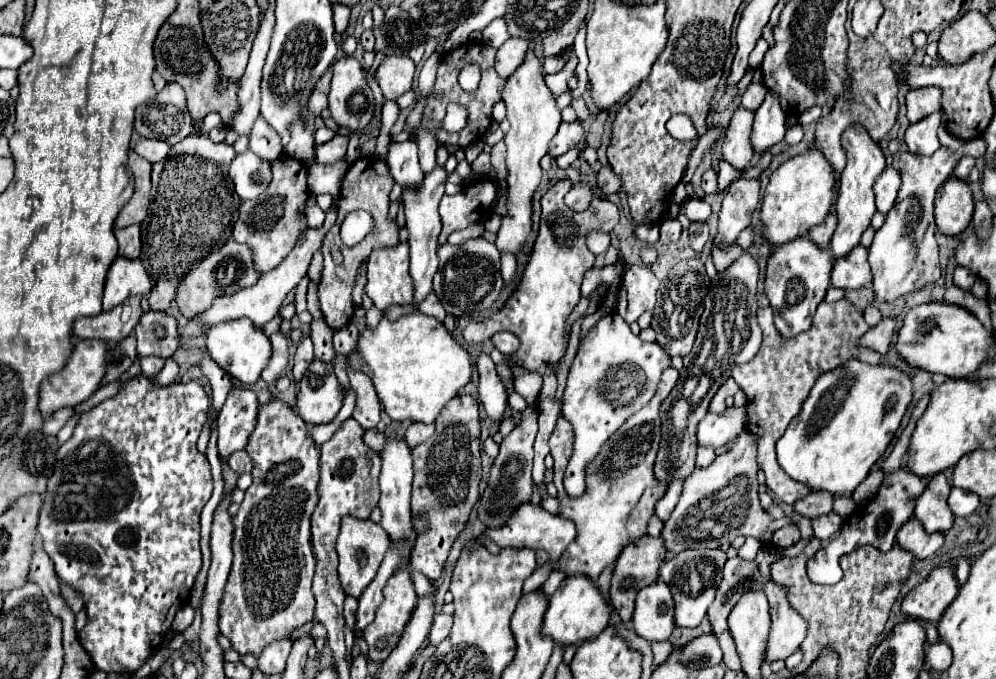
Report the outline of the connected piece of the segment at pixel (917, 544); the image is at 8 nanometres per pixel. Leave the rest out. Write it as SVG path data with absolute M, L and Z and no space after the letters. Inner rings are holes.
M911 516L911 520L907 520L907 524L903 524L897 532L897 544L909 550L917 560L933 556L943 546L943 540L945 534L925 532L923 524L915 516Z

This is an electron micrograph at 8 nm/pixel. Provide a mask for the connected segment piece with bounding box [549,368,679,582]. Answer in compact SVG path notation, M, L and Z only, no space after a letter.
M673 368L663 370L661 382L651 402L647 402L639 412L627 418L627 422L601 446L597 458L587 466L585 474L587 488L585 494L579 498L571 498L563 488L563 474L573 454L573 426L569 420L559 416L549 440L551 456L555 460L553 484L557 488L557 500L559 500L557 514L575 524L577 536L561 554L561 558L553 562L553 570L563 572L565 576L583 574L595 582L607 566L615 564L615 558L621 554L623 546L645 536L647 520L653 516L653 506L667 490L667 486L655 482L653 476L653 462L661 442L659 404L669 396L673 386L677 384L677 378L679 378L677 370Z

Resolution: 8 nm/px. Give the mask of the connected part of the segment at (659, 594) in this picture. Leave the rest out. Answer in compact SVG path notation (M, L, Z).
M657 580L637 592L633 630L637 636L655 642L667 640L675 628L673 622L673 598L663 580Z

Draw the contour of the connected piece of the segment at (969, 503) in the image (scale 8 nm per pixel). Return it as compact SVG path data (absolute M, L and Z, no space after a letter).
M951 488L949 508L955 516L969 516L975 512L977 506L979 506L979 496L975 496L973 492L961 490L961 488Z

